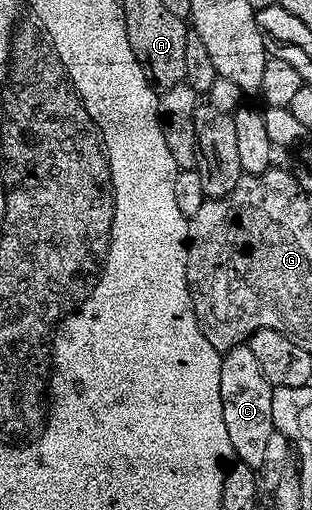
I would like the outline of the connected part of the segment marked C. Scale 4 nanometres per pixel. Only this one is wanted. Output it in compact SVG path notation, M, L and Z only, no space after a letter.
M247 344L222 353L221 362L221 410L225 414L225 431L229 433L231 451L238 463L247 464L256 470L265 462L265 445L269 434L276 432L273 422L273 385L261 374L257 358Z

